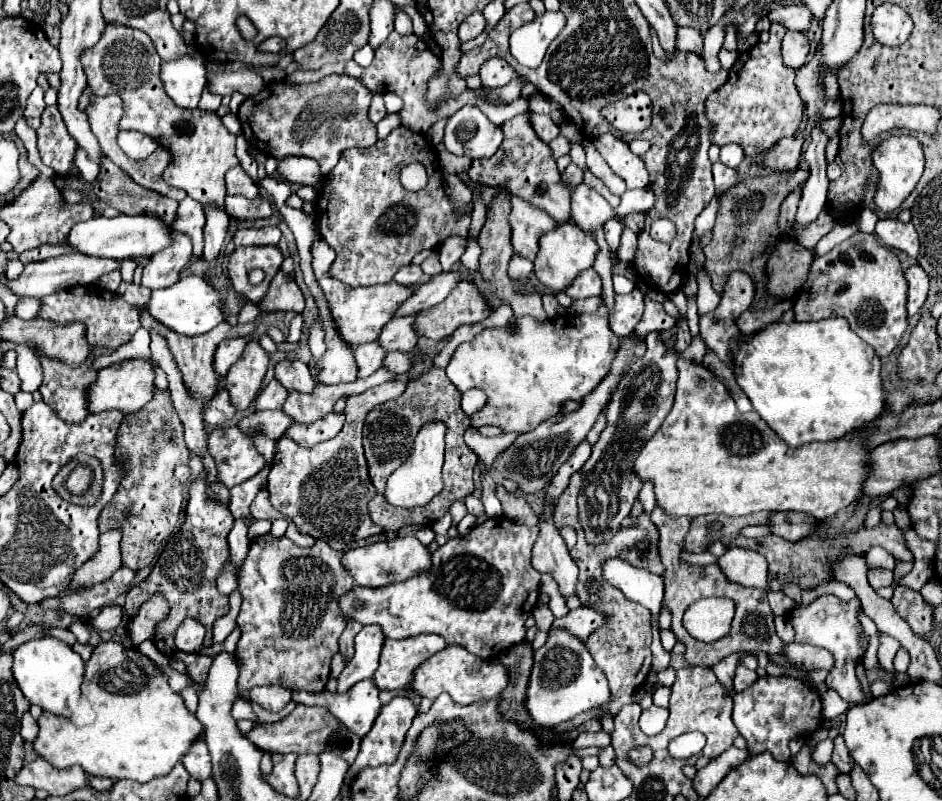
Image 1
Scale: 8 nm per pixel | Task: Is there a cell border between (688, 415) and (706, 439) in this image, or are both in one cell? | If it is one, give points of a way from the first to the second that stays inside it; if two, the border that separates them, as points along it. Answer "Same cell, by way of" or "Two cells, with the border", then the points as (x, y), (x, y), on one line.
Same cell, by way of (695, 429)

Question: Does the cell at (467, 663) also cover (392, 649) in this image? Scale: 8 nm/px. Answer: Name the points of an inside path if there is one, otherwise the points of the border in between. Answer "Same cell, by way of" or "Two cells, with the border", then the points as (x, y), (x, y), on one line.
Two cells, with the border (412, 689), (417, 668), (420, 668), (421, 664), (424, 664), (437, 652), (444, 650), (448, 645)

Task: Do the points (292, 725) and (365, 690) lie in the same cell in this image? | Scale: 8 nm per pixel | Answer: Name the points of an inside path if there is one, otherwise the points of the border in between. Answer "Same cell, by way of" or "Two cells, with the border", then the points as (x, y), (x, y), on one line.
Two cells, with the border (298, 705), (315, 705), (326, 708), (337, 720), (340, 720), (345, 726), (348, 726), (353, 732), (362, 737)

